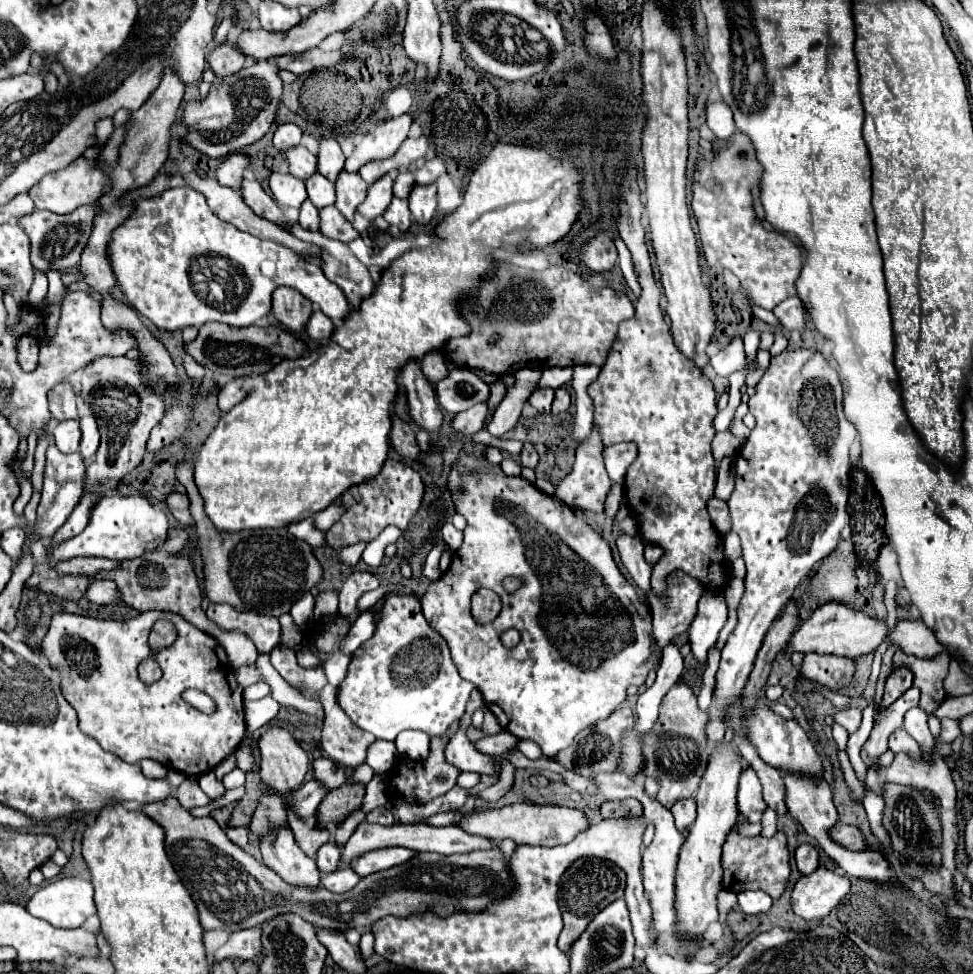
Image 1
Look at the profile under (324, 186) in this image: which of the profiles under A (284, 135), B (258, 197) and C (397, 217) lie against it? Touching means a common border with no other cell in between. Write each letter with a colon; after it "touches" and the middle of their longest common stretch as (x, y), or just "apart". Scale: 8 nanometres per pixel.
A: apart
B: apart
C: apart

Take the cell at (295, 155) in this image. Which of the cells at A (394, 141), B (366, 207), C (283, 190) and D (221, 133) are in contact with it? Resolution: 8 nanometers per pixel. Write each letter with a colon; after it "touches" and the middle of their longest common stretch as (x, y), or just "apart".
A: apart
B: apart
C: touches (296, 176)
D: apart

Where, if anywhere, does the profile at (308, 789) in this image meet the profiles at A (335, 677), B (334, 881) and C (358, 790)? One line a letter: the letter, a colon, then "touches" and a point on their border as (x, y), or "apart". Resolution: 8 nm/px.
A: apart
B: apart
C: touches (320, 803)

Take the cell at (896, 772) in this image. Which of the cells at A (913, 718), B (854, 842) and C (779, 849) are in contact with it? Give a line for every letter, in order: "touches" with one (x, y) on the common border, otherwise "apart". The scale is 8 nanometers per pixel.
A: touches (932, 758)
B: apart
C: apart

